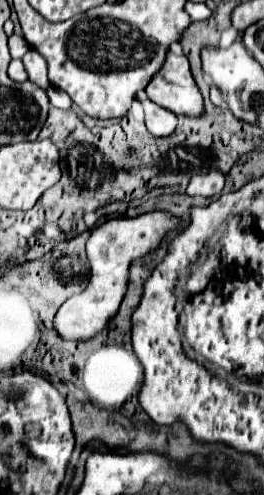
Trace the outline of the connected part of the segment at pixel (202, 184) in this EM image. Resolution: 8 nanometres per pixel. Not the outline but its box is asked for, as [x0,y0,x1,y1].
[187,169,225,197]

